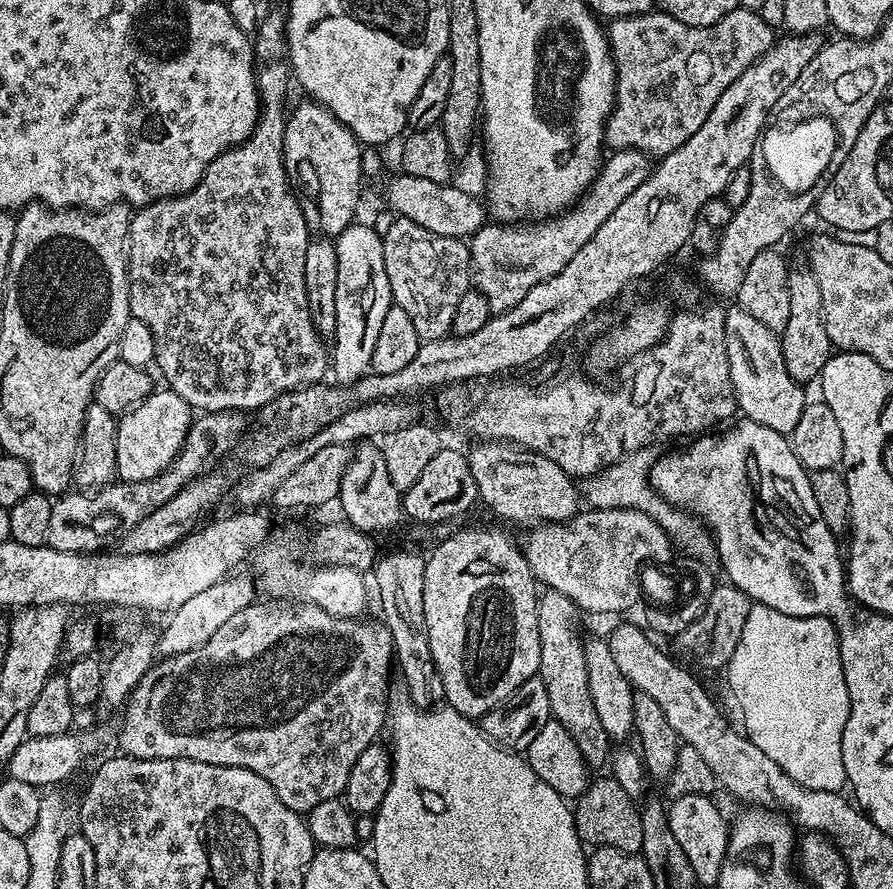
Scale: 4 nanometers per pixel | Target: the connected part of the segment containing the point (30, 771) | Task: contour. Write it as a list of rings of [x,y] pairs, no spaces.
[[[102,722],[88,731],[66,731],[62,734],[54,734],[54,738],[38,738],[29,736],[14,750],[14,758],[6,766],[9,777],[19,781],[28,782],[30,786],[39,790],[48,790],[53,786],[60,786],[63,780],[68,779],[87,756],[100,752],[103,748],[113,747],[118,736],[118,728],[115,723]]]

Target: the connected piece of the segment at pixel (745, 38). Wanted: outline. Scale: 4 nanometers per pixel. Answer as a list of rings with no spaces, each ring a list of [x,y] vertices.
[[[743,6],[726,14],[722,22],[714,22],[714,26],[686,26],[686,22],[678,22],[662,11],[653,10],[641,16],[613,20],[606,31],[612,47],[612,61],[616,64],[616,101],[612,103],[612,113],[604,127],[607,147],[612,150],[633,148],[647,152],[652,158],[663,158],[698,134],[698,126],[710,118],[710,110],[714,110],[714,102],[722,98],[722,90],[751,64],[758,63],[778,39],[774,29],[762,22],[759,12]]]

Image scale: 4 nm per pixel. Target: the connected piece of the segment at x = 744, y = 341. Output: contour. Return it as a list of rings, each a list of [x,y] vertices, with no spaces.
[[[739,306],[730,307],[724,314],[726,326],[726,358],[730,362],[730,378],[736,391],[736,407],[742,413],[743,419],[753,420],[762,426],[770,426],[770,430],[790,434],[794,426],[798,426],[798,418],[802,418],[802,410],[806,403],[805,389],[790,374],[786,374],[786,362],[782,362],[782,346],[777,333],[771,332],[754,314]]]

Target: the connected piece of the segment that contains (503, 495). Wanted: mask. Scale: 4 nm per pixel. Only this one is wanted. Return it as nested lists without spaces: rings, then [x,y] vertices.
[[[486,440],[475,446],[473,452],[467,453],[470,474],[474,474],[479,499],[488,503],[490,511],[523,526],[563,524],[576,515],[582,496],[577,481],[567,476],[562,466],[542,454],[505,444],[503,440]]]

